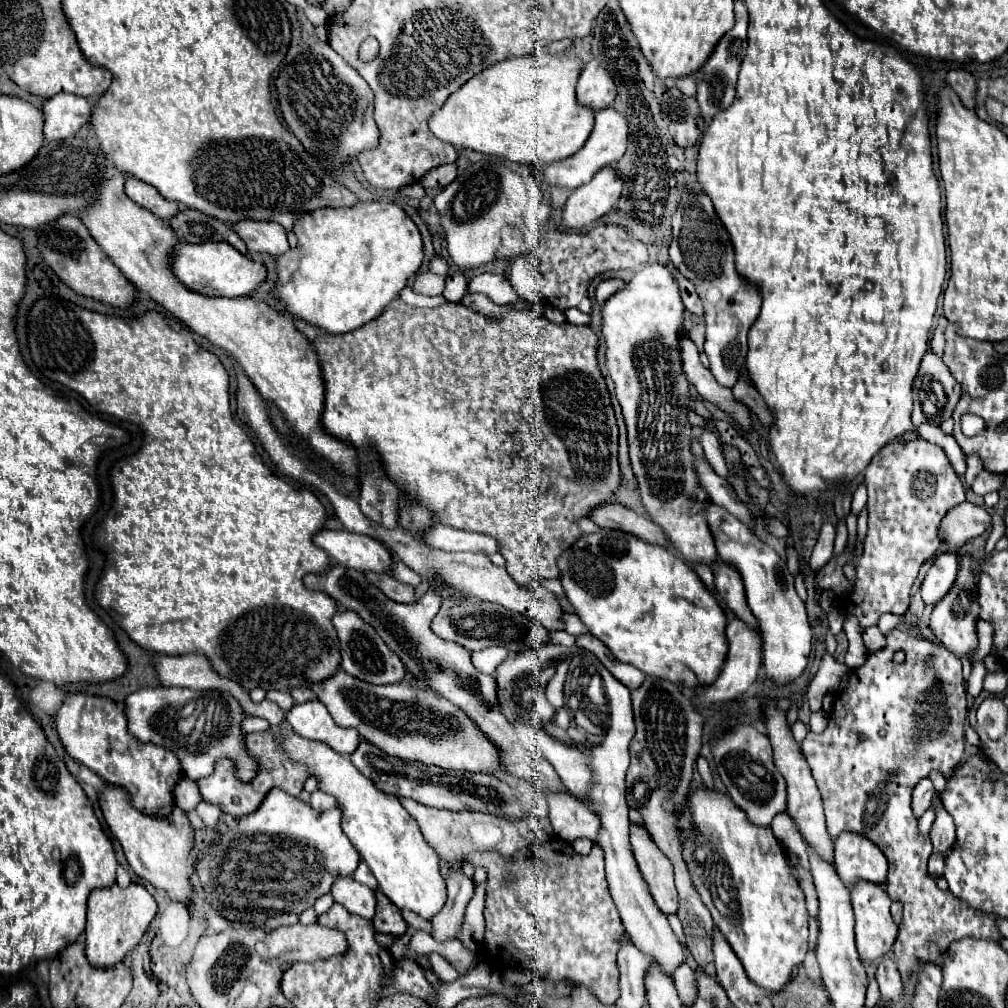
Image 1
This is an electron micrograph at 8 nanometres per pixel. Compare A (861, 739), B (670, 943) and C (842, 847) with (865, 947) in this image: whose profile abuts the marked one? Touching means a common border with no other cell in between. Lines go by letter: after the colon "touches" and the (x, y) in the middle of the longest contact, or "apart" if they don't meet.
A: touches (895, 939)
B: apart
C: touches (867, 881)

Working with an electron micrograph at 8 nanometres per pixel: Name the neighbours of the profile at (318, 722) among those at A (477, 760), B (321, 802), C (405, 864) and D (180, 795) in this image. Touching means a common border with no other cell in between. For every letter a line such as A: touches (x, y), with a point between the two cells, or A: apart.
A: touches (335, 722)
B: apart
C: touches (315, 739)
D: apart

